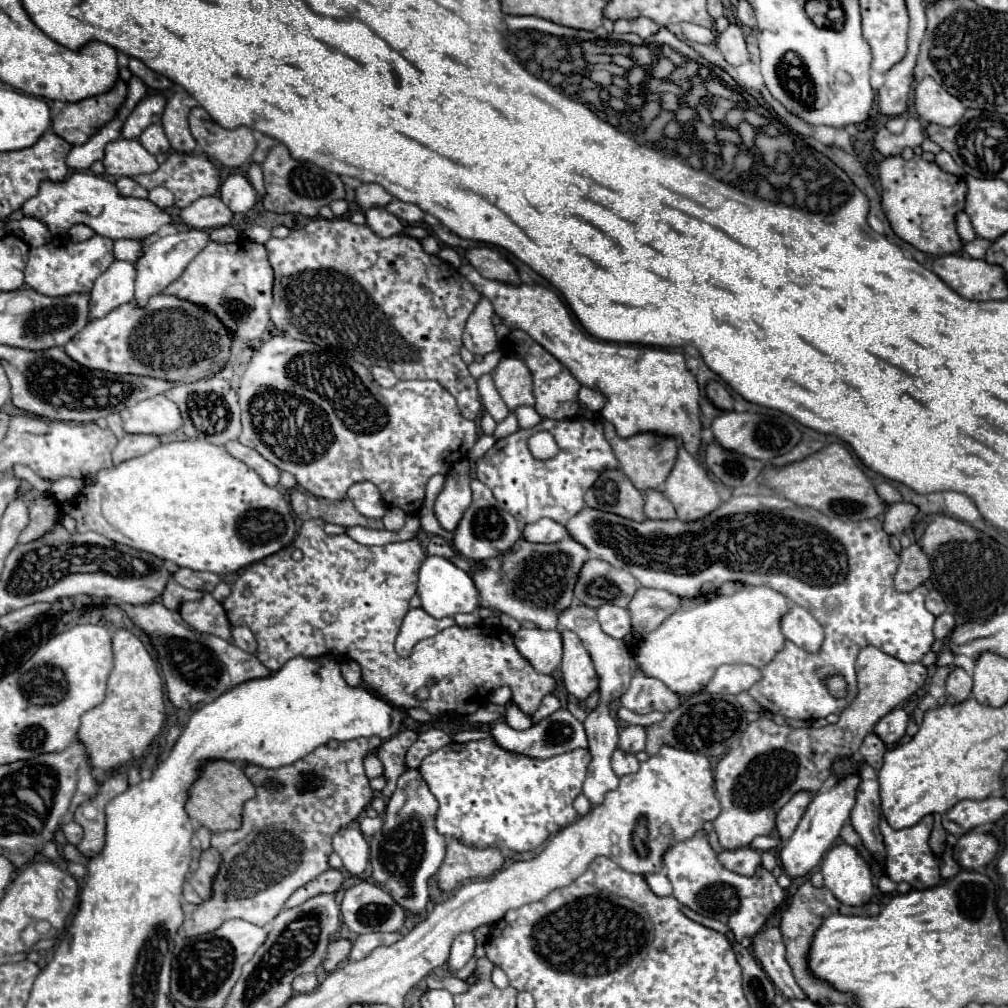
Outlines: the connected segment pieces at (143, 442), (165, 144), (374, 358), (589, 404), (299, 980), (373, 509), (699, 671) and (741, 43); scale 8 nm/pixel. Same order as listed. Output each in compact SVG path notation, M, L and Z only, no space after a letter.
M127 433L115 447L113 451L113 461L115 463L121 463L121 461L127 461L127 459L133 459L133 457L139 457L139 455L145 455L149 453L151 449L155 449L159 445L159 437L157 435L131 435Z
M149 125L141 135L139 135L139 141L141 141L141 145L149 151L149 153L153 153L153 155L157 155L157 153L169 153L169 141L167 141L167 137L165 137L165 133L163 133L163 127L161 125Z
M347 217L311 219L285 239L271 237L265 249L269 249L269 263L275 273L271 321L279 331L293 339L337 349L365 367L387 367L403 381L433 379L457 399L463 417L477 419L481 409L477 381L469 375L459 349L465 321L481 295L457 269L437 255L425 253L415 237L393 235L383 239L367 225L355 225Z
M581 387L579 391L579 403L583 409L591 409L591 411L601 411L605 405L605 397L589 387Z
M305 973L305 975L299 975L293 979L293 991L297 993L311 993L313 989L317 989L319 981L317 981L317 975L315 973Z
M357 483L349 489L347 497L353 501L355 509L371 519L381 519L387 511L387 505L373 483Z
M743 587L729 597L719 595L707 603L695 605L693 609L689 607L693 607L693 599L681 597L681 609L671 613L657 629L643 635L633 655L637 669L641 669L647 677L663 681L677 695L701 693L715 675L717 667L725 663L747 663L753 667L765 667L775 657L775 653L783 649L785 637L781 633L781 613L789 611L789 601L769 587Z
M729 25L719 37L717 37L717 47L721 49L725 61L729 65L743 65L749 63L749 51L745 47L745 37L739 25Z

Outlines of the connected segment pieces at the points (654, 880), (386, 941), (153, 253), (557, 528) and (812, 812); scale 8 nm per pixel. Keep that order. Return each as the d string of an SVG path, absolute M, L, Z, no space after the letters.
M647 873L647 875L643 875L643 877L645 877L649 889L651 889L655 895L667 897L667 895L673 893L673 887L671 887L671 883L669 883L669 879L667 879L665 873Z
M397 931L397 933L367 933L367 935L359 935L359 937L353 941L351 959L353 959L353 961L365 959L373 949L383 947L383 945L393 945L393 943L397 943L401 937L403 937L403 933L399 933L399 931Z
M199 229L179 231L167 237L153 235L145 241L145 255L137 261L137 279L135 279L135 301L139 305L147 305L149 297L161 293L167 285L171 285L189 265L189 261L209 243L209 233Z
M541 519L537 523L523 527L523 539L529 543L557 543L565 537L567 537L565 527L549 519Z
M845 777L833 789L813 797L813 801L809 803L805 815L801 817L795 833L791 835L789 841L785 841L785 845L779 851L779 861L781 861L785 875L789 875L791 879L805 877L807 873L811 873L821 863L827 849L837 841L843 823L849 819L849 813L853 809L853 801L855 801L857 785L859 785L857 777Z

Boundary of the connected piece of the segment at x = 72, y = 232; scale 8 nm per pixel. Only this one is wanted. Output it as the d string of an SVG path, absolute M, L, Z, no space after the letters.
M73 225L67 233L69 233L71 241L87 241L87 239L91 239L95 235L95 231L91 227L87 227L87 225Z

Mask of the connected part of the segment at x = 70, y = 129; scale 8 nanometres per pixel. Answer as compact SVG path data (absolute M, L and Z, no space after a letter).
M119 79L113 89L103 95L77 103L67 103L53 119L53 133L71 145L83 145L105 123L109 123L127 97L127 83Z

